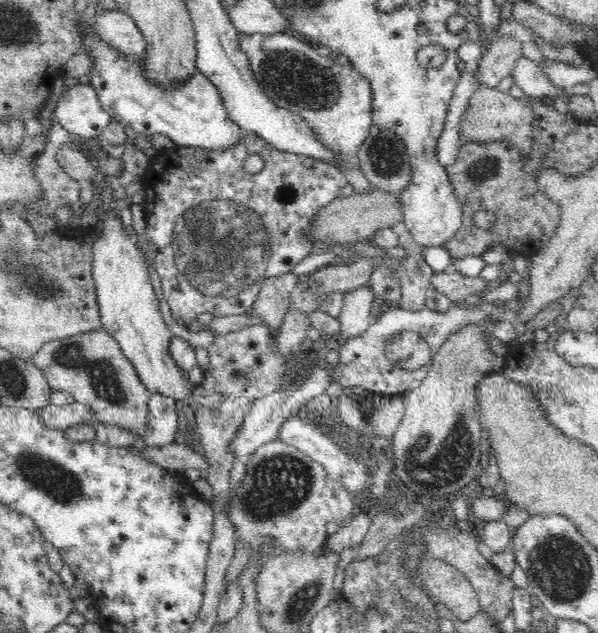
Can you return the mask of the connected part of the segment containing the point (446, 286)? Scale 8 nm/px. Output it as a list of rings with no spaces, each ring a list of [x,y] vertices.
[[[452,269],[431,276],[431,285],[454,304],[464,303],[477,298],[486,289],[482,277],[467,277]]]

